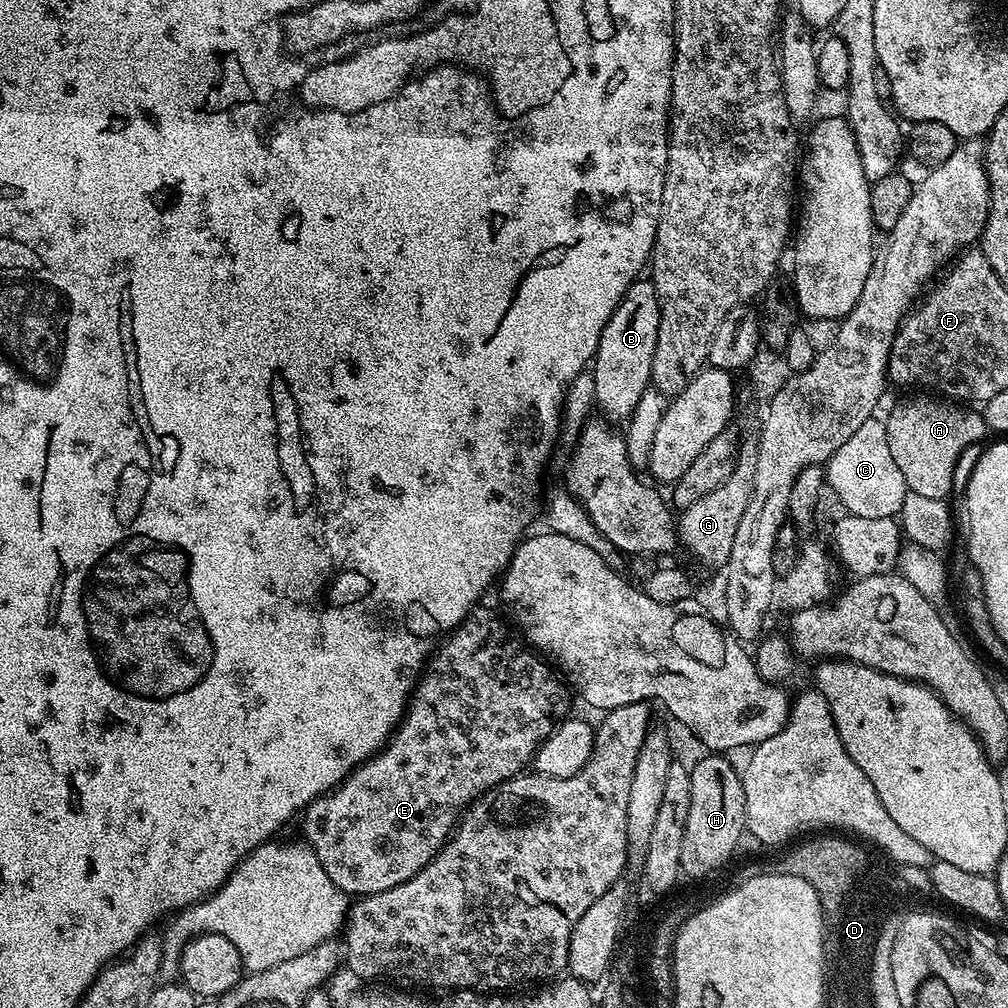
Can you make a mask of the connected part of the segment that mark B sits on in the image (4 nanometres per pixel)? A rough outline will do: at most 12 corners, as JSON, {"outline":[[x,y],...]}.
{"outline":[[637,278],[591,369],[598,408],[627,421],[652,382],[660,307]]}

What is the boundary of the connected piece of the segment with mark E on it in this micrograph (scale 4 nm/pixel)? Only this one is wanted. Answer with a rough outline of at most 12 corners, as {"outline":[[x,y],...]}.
{"outline":[[490,609],[302,813],[349,897],[410,882],[569,685]]}

